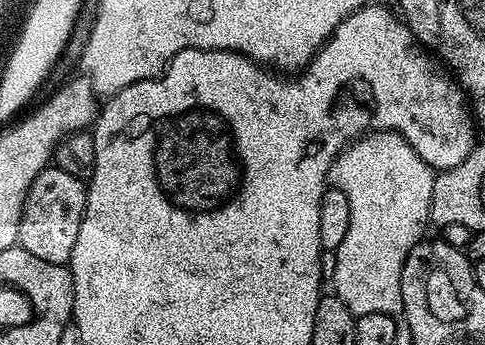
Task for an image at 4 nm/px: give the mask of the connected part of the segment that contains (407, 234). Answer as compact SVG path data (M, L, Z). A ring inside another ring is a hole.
M370 132L354 140L347 148L341 149L340 154L334 160L331 170L329 171L329 180L332 187L343 190L343 194L347 194L347 198L351 202L351 227L347 230L347 238L343 238L343 242L335 249L337 261L333 264L333 284L335 287L335 295L340 298L343 303L349 307L353 315L358 317L363 314L385 314L387 316L400 317L403 312L403 294L401 293L401 275L403 274L403 266L407 262L407 254L412 248L420 244L426 235L425 224L430 223L429 219L429 199L433 193L433 177L435 170L427 162L423 162L423 158L419 158L419 154L415 154L415 150L404 140L397 132Z

